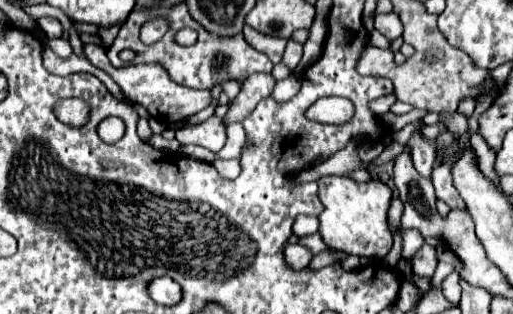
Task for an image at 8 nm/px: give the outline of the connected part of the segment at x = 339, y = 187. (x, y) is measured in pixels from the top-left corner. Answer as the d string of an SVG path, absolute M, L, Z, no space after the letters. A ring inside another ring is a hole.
M327 175L319 179L319 199L323 203L323 211L319 215L319 235L329 249L375 259L383 259L391 251L393 235L387 227L391 189L385 183L375 179L367 183L355 183L345 175Z

